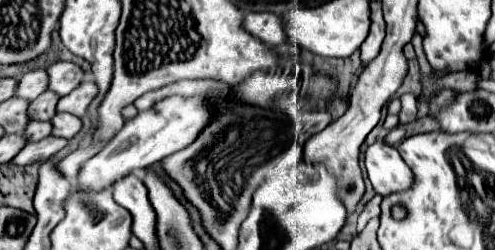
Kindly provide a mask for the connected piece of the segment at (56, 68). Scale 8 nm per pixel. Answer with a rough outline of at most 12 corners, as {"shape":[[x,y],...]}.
{"shape":[[56,62],[46,68],[48,88],[70,94],[84,78],[74,62]]}

